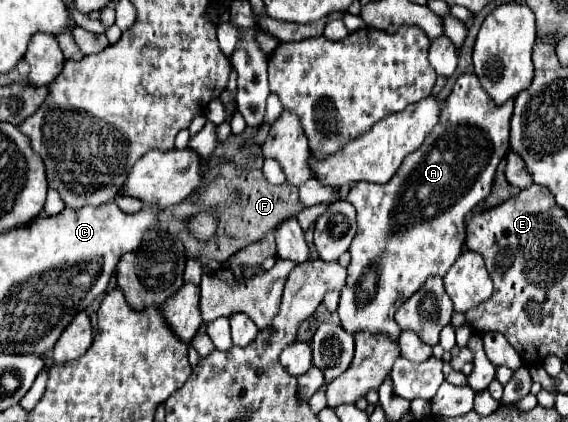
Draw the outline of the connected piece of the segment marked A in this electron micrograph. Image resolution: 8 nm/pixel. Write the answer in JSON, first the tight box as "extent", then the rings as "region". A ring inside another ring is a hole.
{"extent":[337,74,513,340],"region":[[[463,74],[441,108],[437,128],[429,132],[417,152],[405,158],[399,172],[387,184],[359,182],[351,188],[345,200],[355,206],[357,236],[349,248],[351,264],[347,266],[347,282],[337,308],[341,326],[347,332],[367,330],[387,334],[393,340],[399,338],[401,328],[393,320],[395,310],[429,276],[445,276],[461,254],[465,214],[491,192],[497,164],[509,148],[511,114],[513,100],[497,108],[485,96],[477,76]],[[369,270],[375,272],[375,292],[361,302],[357,290]]]}

